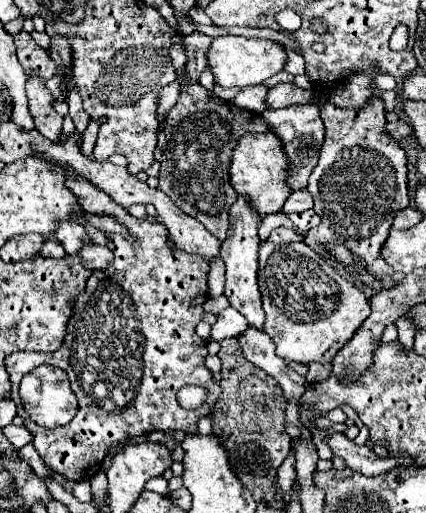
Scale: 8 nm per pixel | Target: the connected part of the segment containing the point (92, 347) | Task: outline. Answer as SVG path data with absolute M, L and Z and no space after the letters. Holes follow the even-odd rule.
M41 157L49 165L57 165L65 171L65 181L71 193L77 197L85 215L109 215L115 217L127 231L135 237L129 241L125 237L107 235L107 247L113 251L113 261L101 271L93 271L87 279L85 291L77 297L71 321L67 321L67 333L59 351L53 353L35 353L37 365L47 363L59 367L67 373L71 391L79 401L75 417L55 429L45 429L33 423L29 417L21 417L25 427L33 433L33 445L43 457L43 461L59 475L69 481L79 481L95 475L99 463L105 459L107 449L123 437L149 435L151 431L185 431L195 433L197 421L209 413L211 405L217 401L221 387L211 379L211 371L205 367L207 343L195 333L197 323L203 317L203 303L207 301L207 273L209 261L199 255L183 253L169 245L167 229L157 221L145 221L129 215L119 203L115 203L105 191L93 185L87 177L77 173L65 163L51 161ZM183 385L199 385L207 391L207 401L199 409L183 409L177 403L177 389Z

